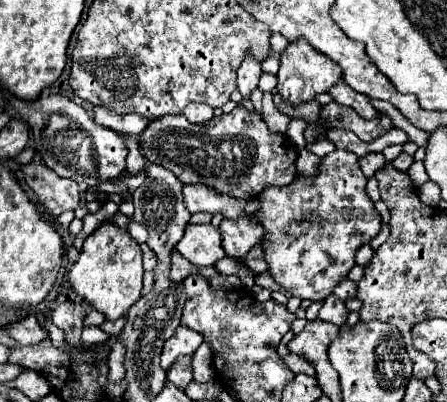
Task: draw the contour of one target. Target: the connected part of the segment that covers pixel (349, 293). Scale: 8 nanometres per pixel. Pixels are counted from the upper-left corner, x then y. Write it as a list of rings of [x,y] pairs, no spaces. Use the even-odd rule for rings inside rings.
[[[342,280],[338,284],[338,288],[334,288],[334,294],[340,298],[340,300],[350,300],[350,298],[356,298],[356,282],[352,280]]]

